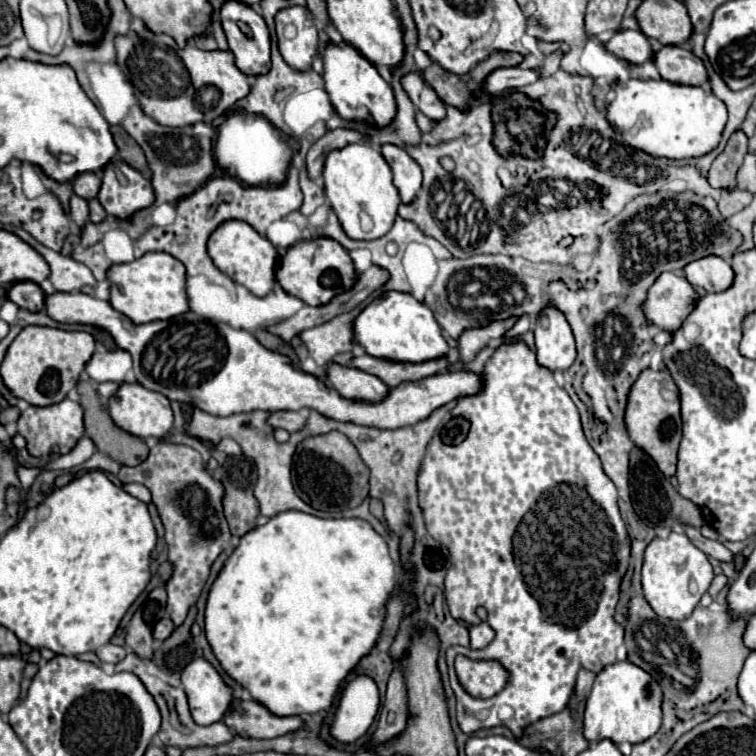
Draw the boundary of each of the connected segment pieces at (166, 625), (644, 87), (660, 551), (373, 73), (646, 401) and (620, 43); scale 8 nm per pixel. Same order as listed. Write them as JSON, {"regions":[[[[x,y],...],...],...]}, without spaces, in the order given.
{"regions":[[[[163,618],[163,620],[159,620],[157,624],[155,624],[155,630],[153,630],[153,636],[155,636],[155,640],[165,640],[171,632],[175,630],[175,624],[171,624],[171,620],[169,618]]],[[[627,80],[615,82],[615,100],[607,106],[607,118],[629,146],[651,156],[693,158],[717,148],[727,124],[727,108],[715,96],[699,86],[679,86],[667,80]]],[[[671,534],[667,540],[655,538],[645,550],[645,562],[641,570],[641,584],[645,600],[661,616],[669,620],[687,620],[701,596],[707,592],[713,580],[713,566],[709,558],[689,542],[685,534]]],[[[329,42],[323,54],[323,64],[325,64],[325,76],[323,76],[325,90],[341,118],[353,122],[371,122],[379,128],[385,128],[393,122],[397,112],[397,102],[391,86],[381,78],[377,68],[369,60],[365,60],[351,44],[339,48]]],[[[651,368],[641,372],[639,380],[633,384],[629,392],[625,422],[631,440],[655,460],[655,464],[667,478],[671,478],[677,468],[677,450],[681,442],[681,414],[679,414],[679,388],[669,372],[665,372],[665,398],[663,398],[663,372],[655,372]]],[[[641,30],[617,32],[607,42],[607,50],[631,64],[645,64],[645,62],[651,62],[655,56],[655,52],[649,44],[649,38]]]]}

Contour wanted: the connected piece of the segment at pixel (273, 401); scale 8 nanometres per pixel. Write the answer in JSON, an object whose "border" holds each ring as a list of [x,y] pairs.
{"border":[[[55,292],[47,296],[47,314],[61,322],[61,324],[85,324],[85,326],[97,326],[105,332],[109,332],[115,340],[115,344],[129,352],[133,358],[133,370],[137,376],[137,382],[145,386],[147,390],[155,390],[169,400],[179,400],[179,402],[195,402],[197,408],[213,414],[213,416],[231,416],[237,412],[253,412],[253,410],[301,410],[301,408],[311,408],[321,412],[323,416],[329,416],[339,422],[355,422],[361,426],[375,426],[375,428],[401,428],[409,424],[417,424],[419,420],[425,420],[433,410],[449,404],[451,400],[457,400],[461,396],[473,396],[483,390],[483,376],[469,372],[469,370],[459,370],[459,372],[445,372],[445,374],[433,374],[429,378],[423,378],[419,382],[403,382],[401,386],[393,388],[389,396],[383,402],[369,404],[369,402],[353,402],[335,392],[327,382],[321,378],[315,378],[313,374],[305,374],[301,368],[295,368],[287,356],[281,356],[277,352],[271,352],[263,348],[253,334],[245,330],[235,330],[225,322],[217,320],[207,320],[199,314],[187,312],[171,320],[163,322],[149,322],[149,324],[139,324],[135,326],[125,314],[117,312],[109,302],[87,296],[83,292]]]}

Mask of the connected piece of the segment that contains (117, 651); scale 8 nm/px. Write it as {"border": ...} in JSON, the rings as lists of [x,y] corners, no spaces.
{"border":[[[103,644],[95,650],[95,654],[99,656],[101,662],[111,662],[111,664],[117,664],[119,660],[125,658],[125,648],[123,646],[115,646],[115,644]]]}

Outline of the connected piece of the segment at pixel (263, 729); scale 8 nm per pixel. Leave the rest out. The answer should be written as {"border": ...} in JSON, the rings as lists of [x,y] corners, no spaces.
{"border":[[[235,700],[223,722],[233,726],[245,738],[277,738],[295,732],[305,724],[299,716],[275,716],[255,700]]]}

